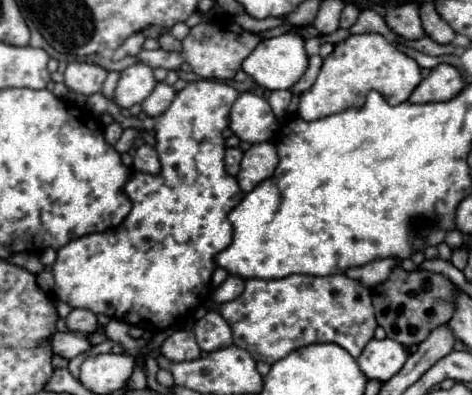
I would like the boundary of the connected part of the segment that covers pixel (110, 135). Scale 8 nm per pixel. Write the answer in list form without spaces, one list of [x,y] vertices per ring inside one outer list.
[[[111,123],[111,125],[107,125],[105,131],[103,131],[105,141],[107,141],[109,145],[115,145],[115,141],[121,137],[121,133],[123,133],[123,129],[121,129],[119,123]]]

